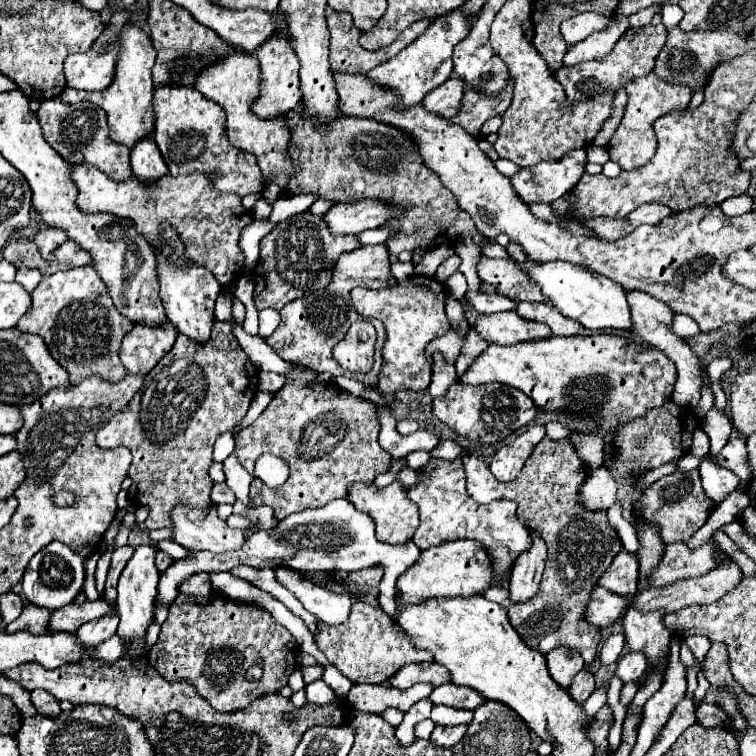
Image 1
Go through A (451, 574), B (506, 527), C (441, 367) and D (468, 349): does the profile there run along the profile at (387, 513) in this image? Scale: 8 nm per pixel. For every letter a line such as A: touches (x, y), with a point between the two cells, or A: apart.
A: apart
B: touches (417, 510)
C: apart
D: apart

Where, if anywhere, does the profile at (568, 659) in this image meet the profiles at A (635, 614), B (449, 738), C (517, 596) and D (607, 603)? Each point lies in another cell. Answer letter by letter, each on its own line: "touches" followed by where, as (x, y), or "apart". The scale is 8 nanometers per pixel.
A: apart
B: apart
C: apart
D: apart

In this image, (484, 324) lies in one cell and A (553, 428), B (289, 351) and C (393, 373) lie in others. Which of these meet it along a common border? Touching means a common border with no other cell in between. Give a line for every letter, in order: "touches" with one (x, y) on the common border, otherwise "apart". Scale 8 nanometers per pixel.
A: apart
B: apart
C: apart

